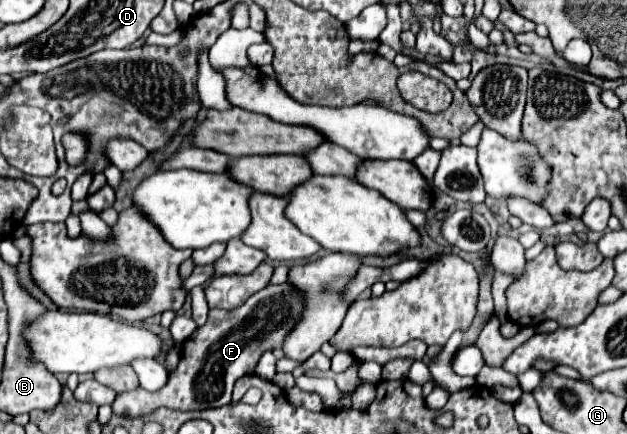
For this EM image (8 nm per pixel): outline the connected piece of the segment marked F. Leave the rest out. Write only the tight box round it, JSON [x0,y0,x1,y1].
[112,285,302,417]

